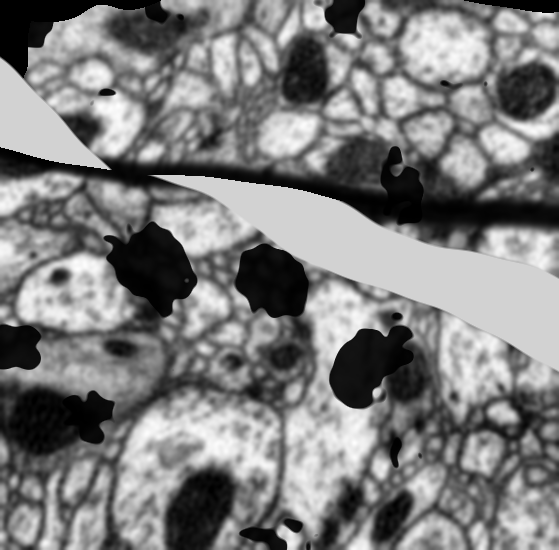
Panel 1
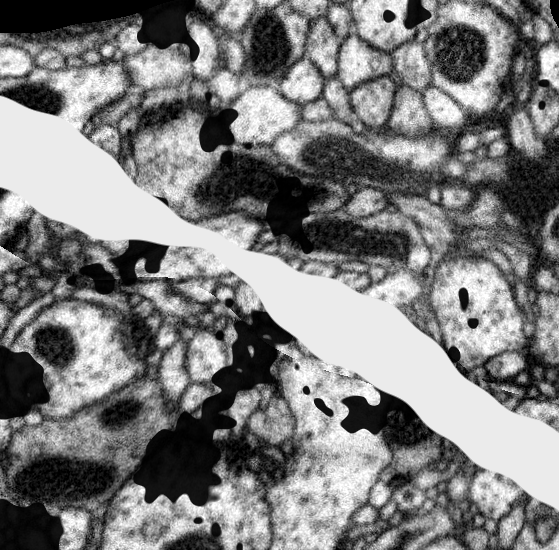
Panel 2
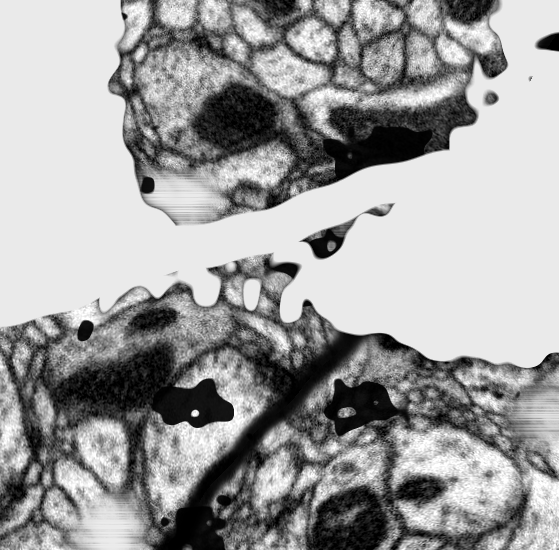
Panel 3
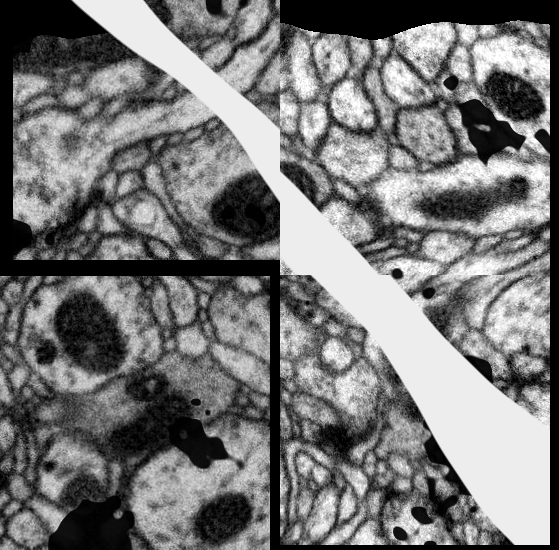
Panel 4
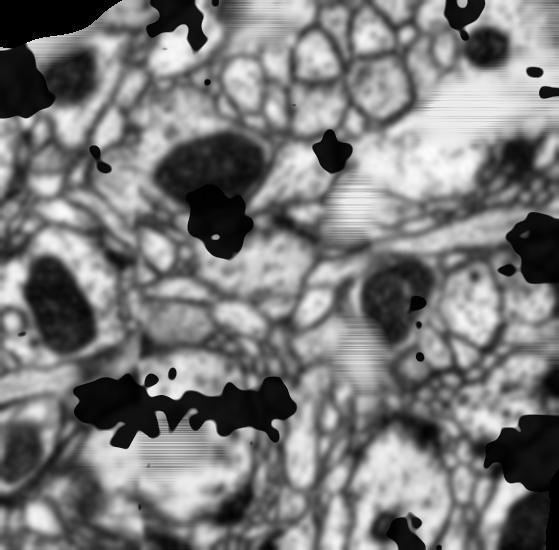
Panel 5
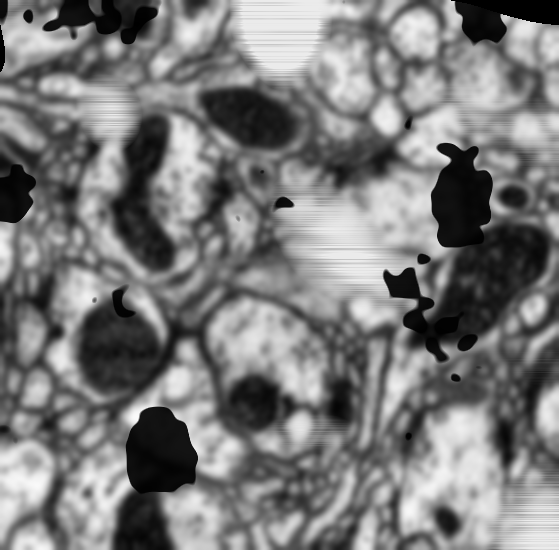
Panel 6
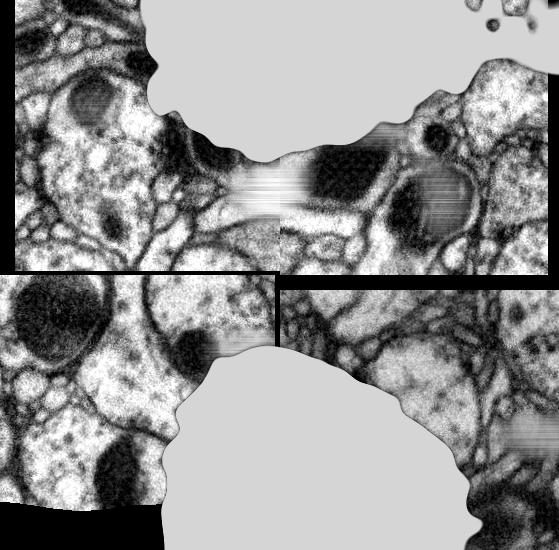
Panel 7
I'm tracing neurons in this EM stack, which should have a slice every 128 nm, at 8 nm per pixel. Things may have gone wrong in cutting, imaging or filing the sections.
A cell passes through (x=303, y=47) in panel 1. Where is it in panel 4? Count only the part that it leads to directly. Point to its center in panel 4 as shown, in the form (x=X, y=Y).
(x=331, y=54)

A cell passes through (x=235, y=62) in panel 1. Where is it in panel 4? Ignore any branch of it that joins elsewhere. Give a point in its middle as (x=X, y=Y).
(x=254, y=14)

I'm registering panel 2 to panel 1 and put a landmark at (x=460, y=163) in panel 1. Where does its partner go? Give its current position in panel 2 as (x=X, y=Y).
(x=400, y=135)

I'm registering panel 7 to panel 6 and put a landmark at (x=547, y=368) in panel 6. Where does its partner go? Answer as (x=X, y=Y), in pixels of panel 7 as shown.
(x=496, y=322)

